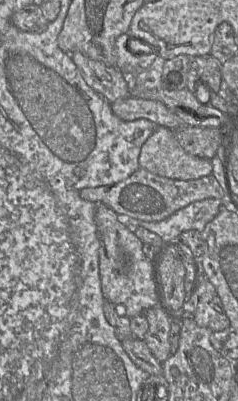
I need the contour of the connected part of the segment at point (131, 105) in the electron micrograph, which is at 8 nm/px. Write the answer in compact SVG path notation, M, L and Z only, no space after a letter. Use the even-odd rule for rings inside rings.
M135 98L118 99L111 103L113 113L124 121L148 119L154 124L176 130L184 126L184 122L160 101Z

